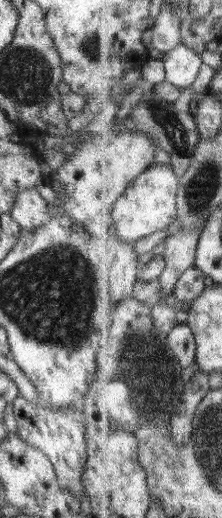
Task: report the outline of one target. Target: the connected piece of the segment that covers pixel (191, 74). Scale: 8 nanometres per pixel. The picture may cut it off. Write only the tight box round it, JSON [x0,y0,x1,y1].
[164,43,205,89]

